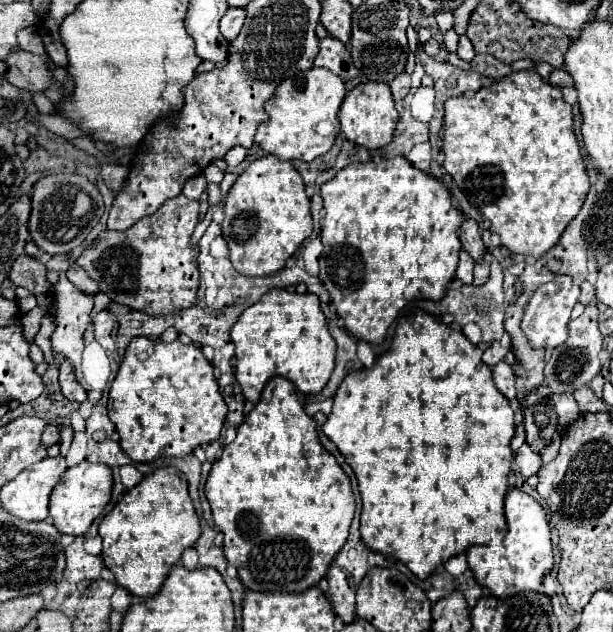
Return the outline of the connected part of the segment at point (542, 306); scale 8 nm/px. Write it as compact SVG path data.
M563 274L555 276L547 284L541 284L533 292L529 304L525 306L525 314L523 314L523 320L521 320L521 330L523 330L525 338L529 340L531 348L553 350L561 342L565 342L565 338L569 334L567 322L569 322L571 310L577 304L577 300L579 300L579 286L571 280L571 276L563 276Z

